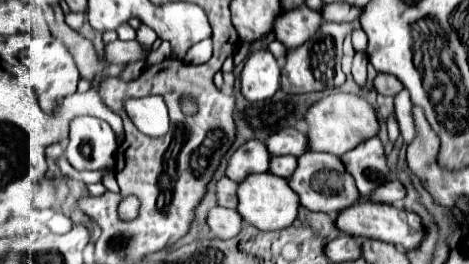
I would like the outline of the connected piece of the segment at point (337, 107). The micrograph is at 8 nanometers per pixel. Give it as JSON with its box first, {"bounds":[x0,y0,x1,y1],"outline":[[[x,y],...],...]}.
{"bounds":[308,93,380,155],"outline":[[[336,93],[320,99],[314,103],[308,113],[308,141],[310,141],[310,151],[326,151],[334,155],[344,155],[346,151],[352,151],[358,147],[358,143],[376,137],[380,131],[380,121],[376,117],[374,107],[360,95],[348,95],[348,93]]]}

